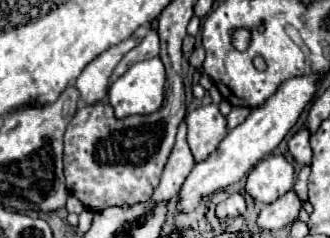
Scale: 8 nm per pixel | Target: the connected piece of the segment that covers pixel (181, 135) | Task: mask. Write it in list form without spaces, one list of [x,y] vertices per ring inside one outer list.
[[[185,120],[179,126],[177,132],[177,142],[173,146],[173,152],[165,164],[165,170],[161,174],[161,182],[153,192],[153,200],[171,200],[171,196],[175,192],[179,192],[179,188],[183,186],[187,174],[191,172],[191,168],[195,166],[195,160],[191,156],[191,150],[187,146],[187,126]]]

